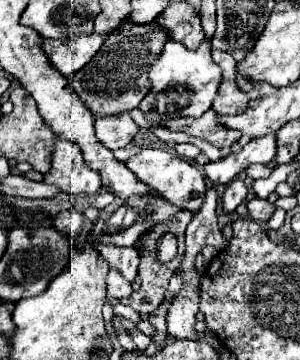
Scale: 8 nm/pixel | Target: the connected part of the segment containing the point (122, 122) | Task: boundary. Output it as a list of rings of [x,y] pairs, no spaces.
[[[128,113],[98,117],[94,121],[94,127],[96,127],[96,137],[112,151],[128,145],[138,131],[138,125],[130,119]]]

